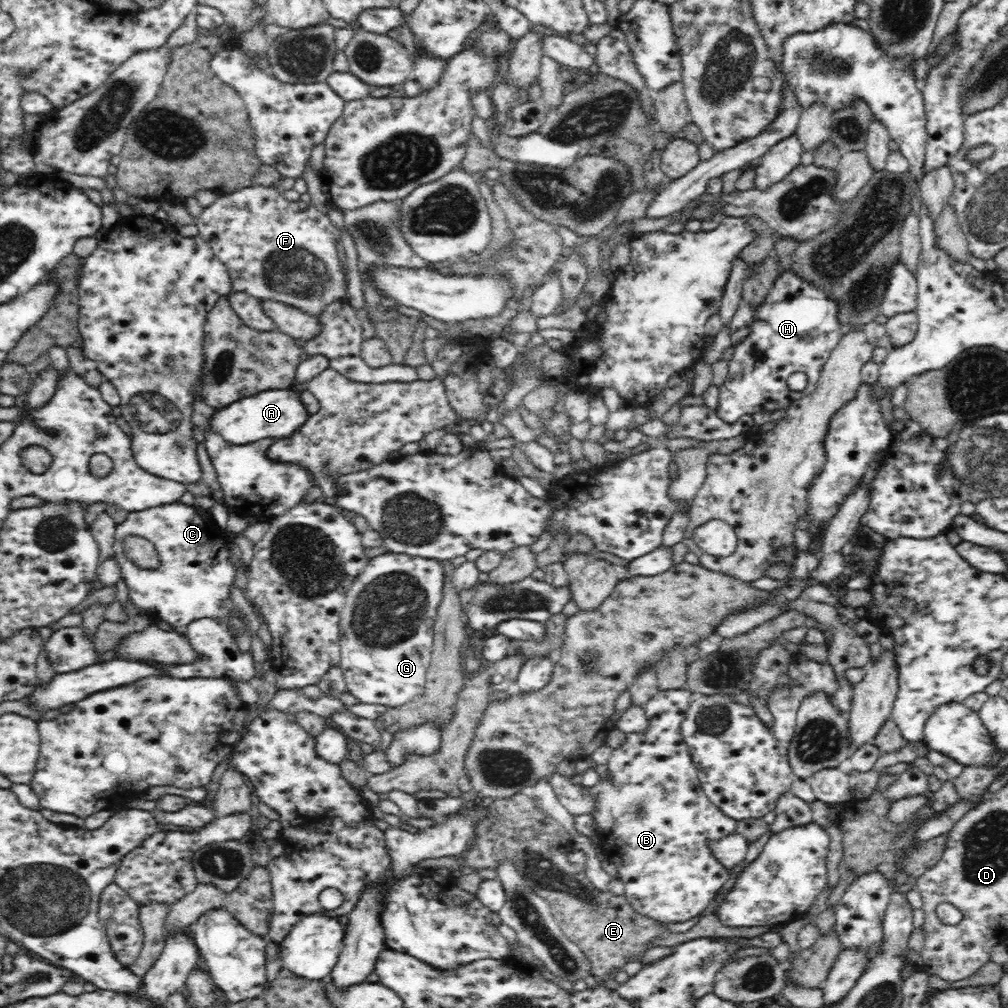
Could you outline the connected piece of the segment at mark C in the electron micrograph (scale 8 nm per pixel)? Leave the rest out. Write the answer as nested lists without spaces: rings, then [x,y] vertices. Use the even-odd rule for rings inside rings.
[[[178,502],[128,513],[126,520],[115,528],[112,560],[119,564],[121,578],[125,579],[126,586],[128,586],[129,600],[138,610],[154,616],[157,621],[163,620],[166,624],[171,624],[178,634],[189,635],[185,629],[194,620],[211,617],[228,621],[230,616],[236,614],[236,605],[230,599],[230,588],[234,584],[236,570],[230,562],[229,543],[230,539],[227,539],[224,530],[214,523],[214,518],[208,509]],[[130,534],[142,536],[154,544],[160,558],[160,566],[155,569],[144,569],[126,558],[123,540]]]

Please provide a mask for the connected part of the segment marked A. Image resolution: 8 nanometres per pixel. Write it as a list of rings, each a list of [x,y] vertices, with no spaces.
[[[292,388],[265,390],[253,394],[250,398],[241,398],[226,408],[222,407],[222,410],[215,412],[214,418],[210,419],[209,428],[226,442],[245,445],[261,441],[263,438],[288,438],[304,425],[309,416],[298,391]]]

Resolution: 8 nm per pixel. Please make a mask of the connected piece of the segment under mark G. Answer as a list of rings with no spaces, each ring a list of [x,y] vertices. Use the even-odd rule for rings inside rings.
[[[387,552],[382,555],[369,559],[368,564],[362,569],[352,586],[349,586],[346,594],[345,607],[340,610],[341,617],[339,627],[341,630],[341,655],[339,659],[339,668],[343,672],[346,682],[347,692],[354,698],[358,699],[361,704],[380,704],[394,708],[400,705],[410,703],[418,694],[421,694],[427,682],[427,673],[432,661],[433,642],[435,640],[435,632],[433,629],[436,622],[438,606],[442,600],[442,588],[444,588],[444,566],[443,562],[436,559],[420,558],[418,556],[410,556],[404,553]]]

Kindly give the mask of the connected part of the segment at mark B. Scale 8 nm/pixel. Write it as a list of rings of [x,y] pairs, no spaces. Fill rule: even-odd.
[[[687,688],[672,691],[659,690],[659,694],[654,696],[646,705],[643,706],[645,714],[647,715],[650,727],[642,733],[633,733],[627,736],[623,744],[614,749],[611,753],[607,764],[608,774],[607,777],[601,778],[592,788],[582,787],[584,795],[590,795],[596,803],[595,809],[589,814],[596,821],[597,834],[595,839],[599,842],[598,847],[601,852],[606,856],[606,859],[612,864],[616,865],[618,869],[619,878],[625,884],[624,897],[626,901],[633,906],[633,909],[641,915],[658,921],[663,924],[670,924],[670,922],[686,922],[694,916],[700,916],[706,910],[708,905],[713,902],[715,896],[720,891],[720,888],[726,884],[730,873],[729,870],[712,855],[710,844],[720,840],[729,834],[735,832],[737,821],[733,818],[727,817],[718,807],[716,807],[703,792],[700,781],[697,775],[697,766],[692,760],[689,746],[684,742],[680,728],[682,728],[682,720],[686,716],[687,708],[692,704],[695,695]]]

